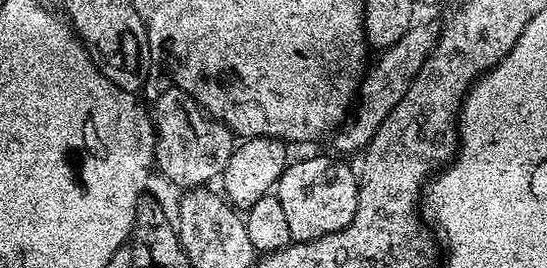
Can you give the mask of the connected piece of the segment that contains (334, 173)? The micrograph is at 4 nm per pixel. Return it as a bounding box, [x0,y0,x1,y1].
[275,154,359,244]

